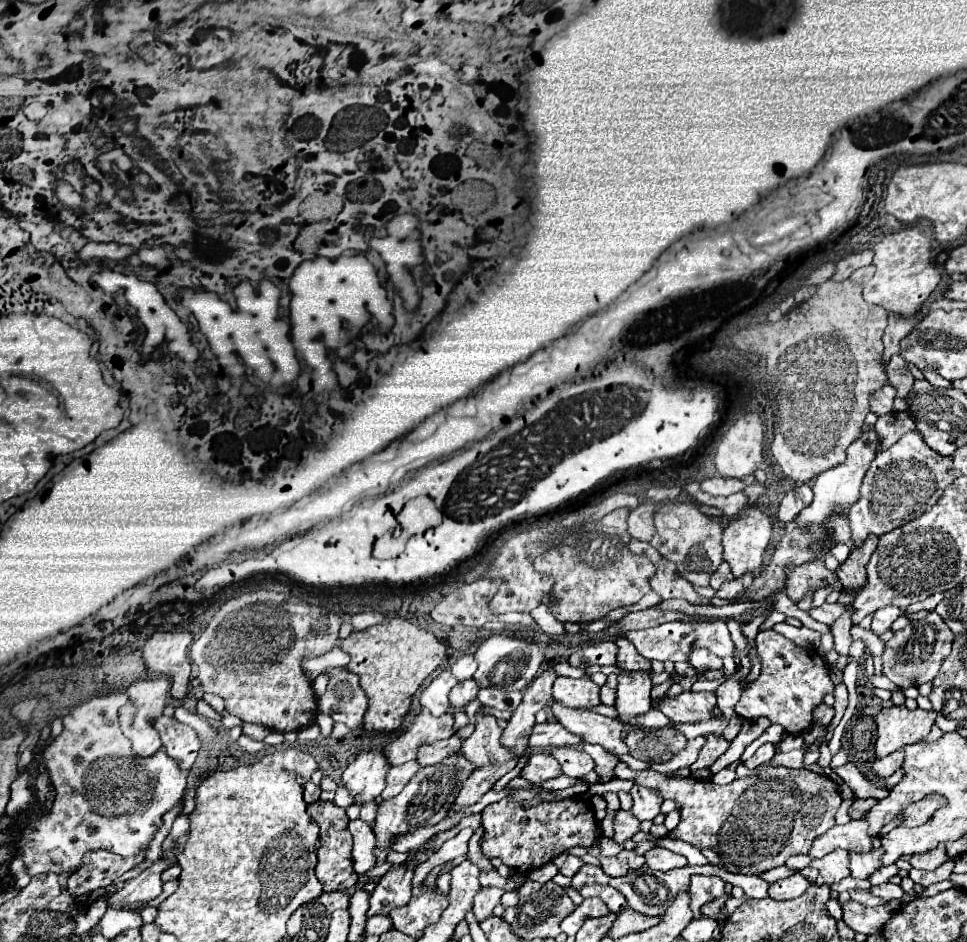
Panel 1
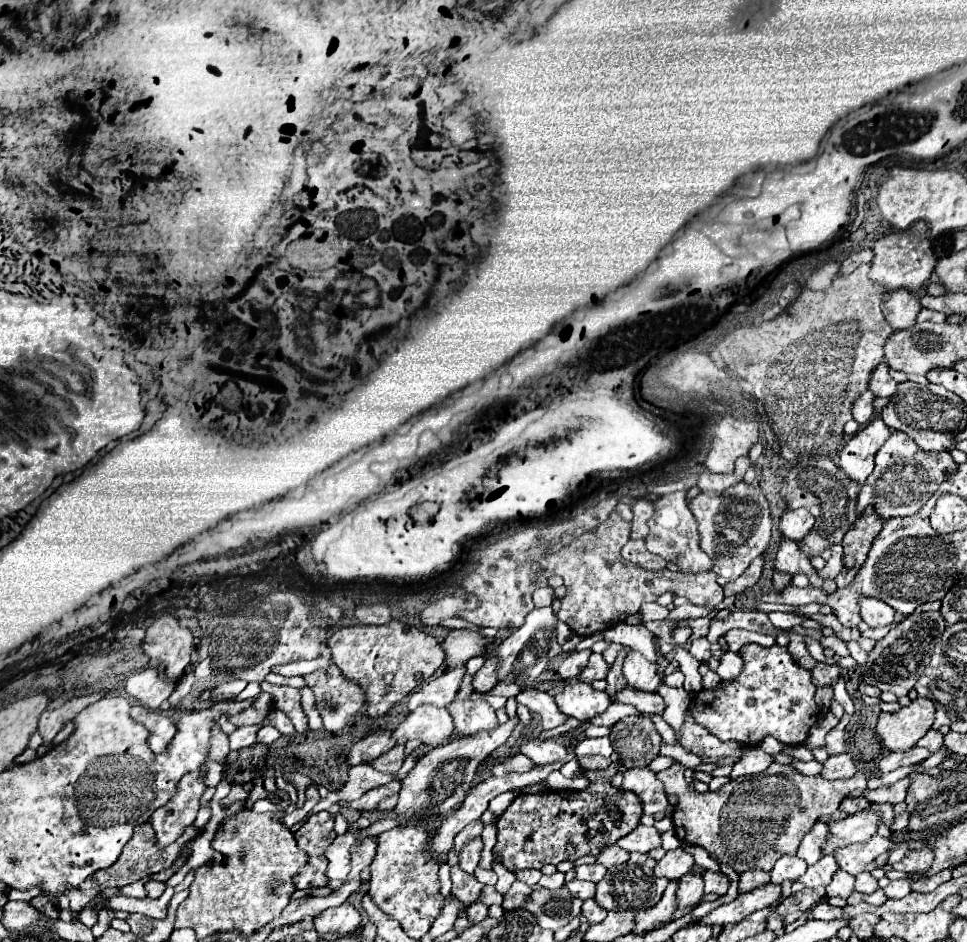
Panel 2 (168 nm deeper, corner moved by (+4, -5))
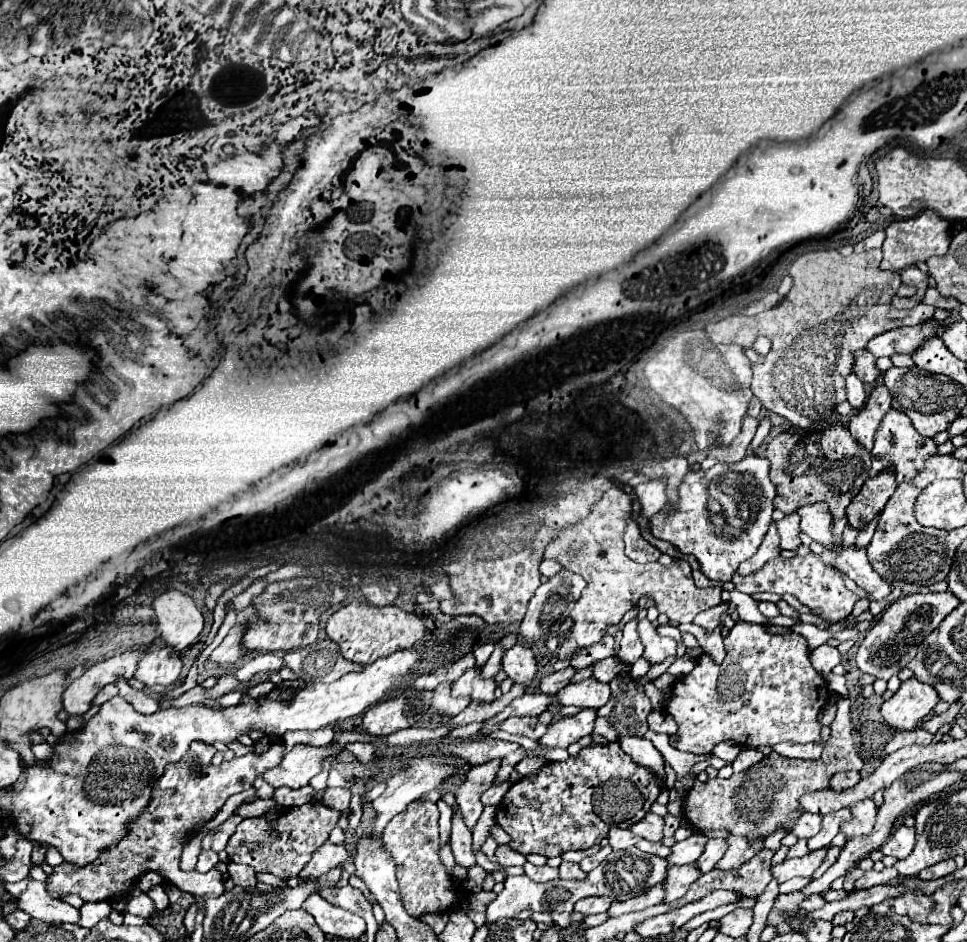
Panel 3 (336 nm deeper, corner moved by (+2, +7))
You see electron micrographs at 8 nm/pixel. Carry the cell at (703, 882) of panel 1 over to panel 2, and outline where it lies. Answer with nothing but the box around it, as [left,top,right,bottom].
[704,871,730,893]

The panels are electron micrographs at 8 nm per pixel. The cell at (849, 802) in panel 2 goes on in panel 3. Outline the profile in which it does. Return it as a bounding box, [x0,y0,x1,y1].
[830,771,860,791]

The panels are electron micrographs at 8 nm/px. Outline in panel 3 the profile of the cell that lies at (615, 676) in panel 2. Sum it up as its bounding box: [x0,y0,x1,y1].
[618,619,644,665]

